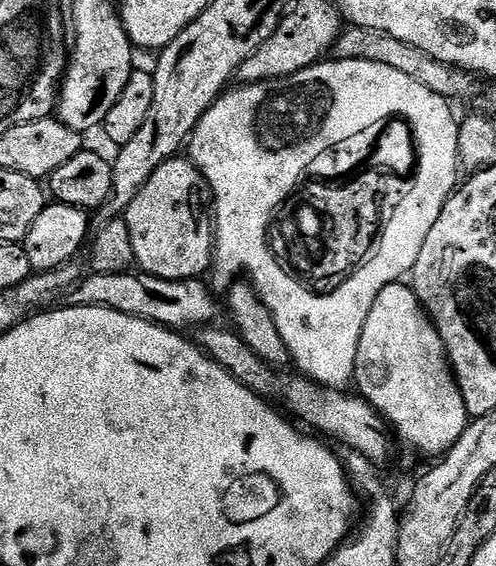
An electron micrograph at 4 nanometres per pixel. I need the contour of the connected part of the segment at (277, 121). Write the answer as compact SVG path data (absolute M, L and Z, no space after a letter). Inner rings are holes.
M330 58L279 80L262 80L258 84L242 84L237 87L231 87L218 97L217 102L203 114L202 121L188 141L188 159L205 176L208 192L212 197L213 287L229 289L246 268L250 275L247 276L249 283L254 285L264 306L268 306L272 322L276 322L276 330L280 330L280 338L284 338L284 346L290 351L293 367L298 367L295 369L301 375L323 384L325 388L345 389L346 383L349 385L354 378L356 350L360 346L360 334L364 330L364 322L368 322L372 302L380 298L380 290L384 290L384 286L399 283L405 277L402 276L405 272L406 275L413 273L416 258L420 258L420 250L424 246L424 238L428 238L432 226L436 224L436 218L440 218L440 210L444 210L444 206L459 187L459 121L456 116L454 120L450 113L451 105L443 96L432 94L432 90L420 86L420 82L412 82L408 74L400 74L400 70L392 70L392 66L380 66L380 62ZM282 223L286 223L282 236L290 241L287 244L274 244L270 248L266 235L270 228L274 232L280 231Z

